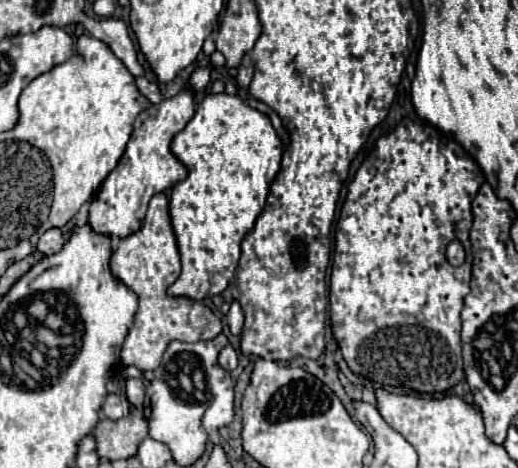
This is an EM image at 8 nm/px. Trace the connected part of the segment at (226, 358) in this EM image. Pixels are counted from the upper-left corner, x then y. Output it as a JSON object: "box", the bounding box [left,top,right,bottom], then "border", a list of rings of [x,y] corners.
{"box":[218,345,238,371],"border":[[[228,345],[228,347],[224,347],[224,349],[220,351],[220,355],[218,355],[218,363],[222,365],[222,369],[226,369],[226,371],[234,371],[236,365],[238,365],[238,353]]]}

